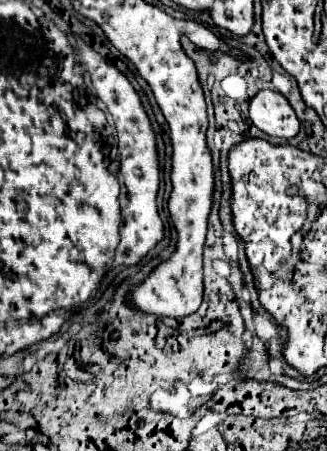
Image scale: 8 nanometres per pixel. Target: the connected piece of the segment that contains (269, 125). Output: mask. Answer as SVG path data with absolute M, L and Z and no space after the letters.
M259 90L249 104L253 124L277 138L289 140L299 132L299 120L287 98L275 90Z

